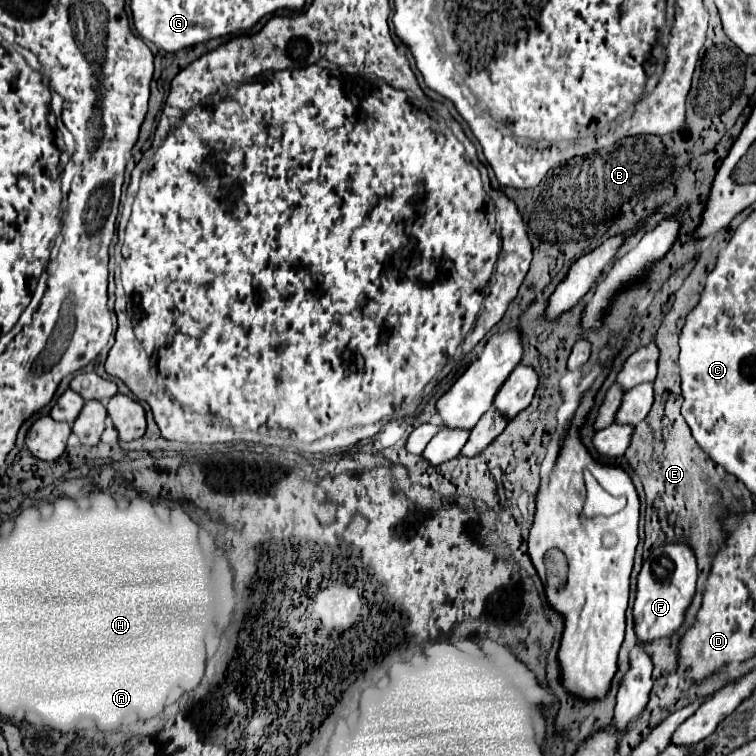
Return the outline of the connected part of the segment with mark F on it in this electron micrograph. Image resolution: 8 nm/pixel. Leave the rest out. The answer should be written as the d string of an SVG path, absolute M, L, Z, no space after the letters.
M664 544L656 548L638 574L638 594L634 604L634 632L638 644L656 638L670 638L686 618L696 592L696 558L686 544Z

